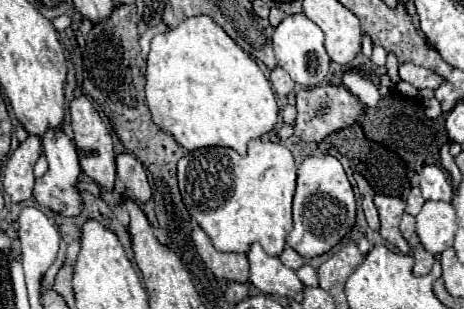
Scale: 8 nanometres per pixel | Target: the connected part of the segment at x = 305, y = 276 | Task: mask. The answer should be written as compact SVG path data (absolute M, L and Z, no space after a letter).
M305 265L303 269L297 271L297 277L303 281L303 285L307 287L317 287L319 281L317 281L317 271L311 267L311 265Z

